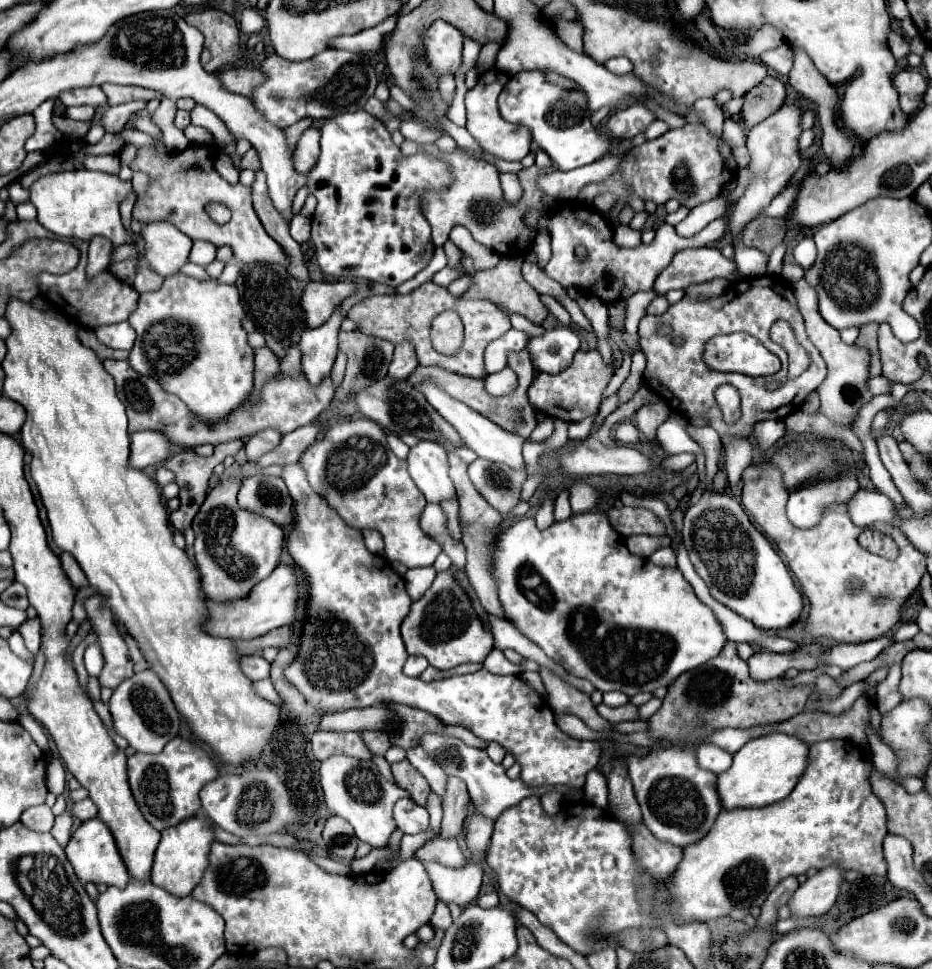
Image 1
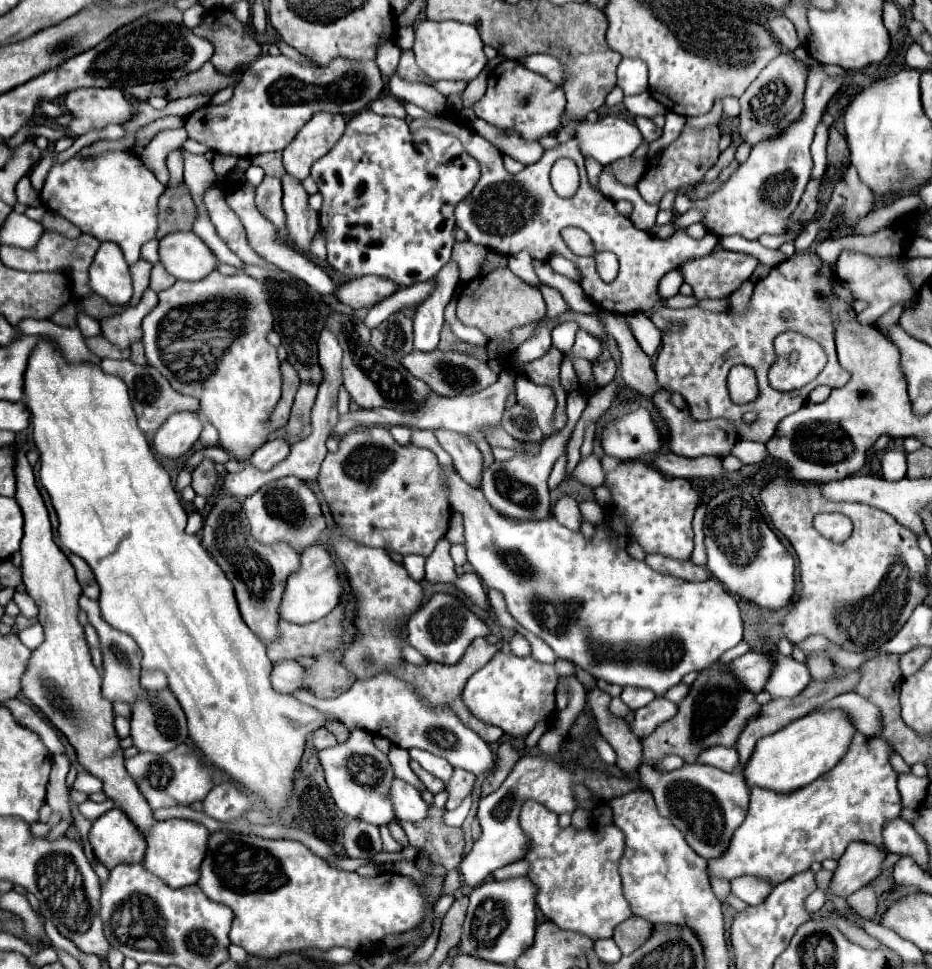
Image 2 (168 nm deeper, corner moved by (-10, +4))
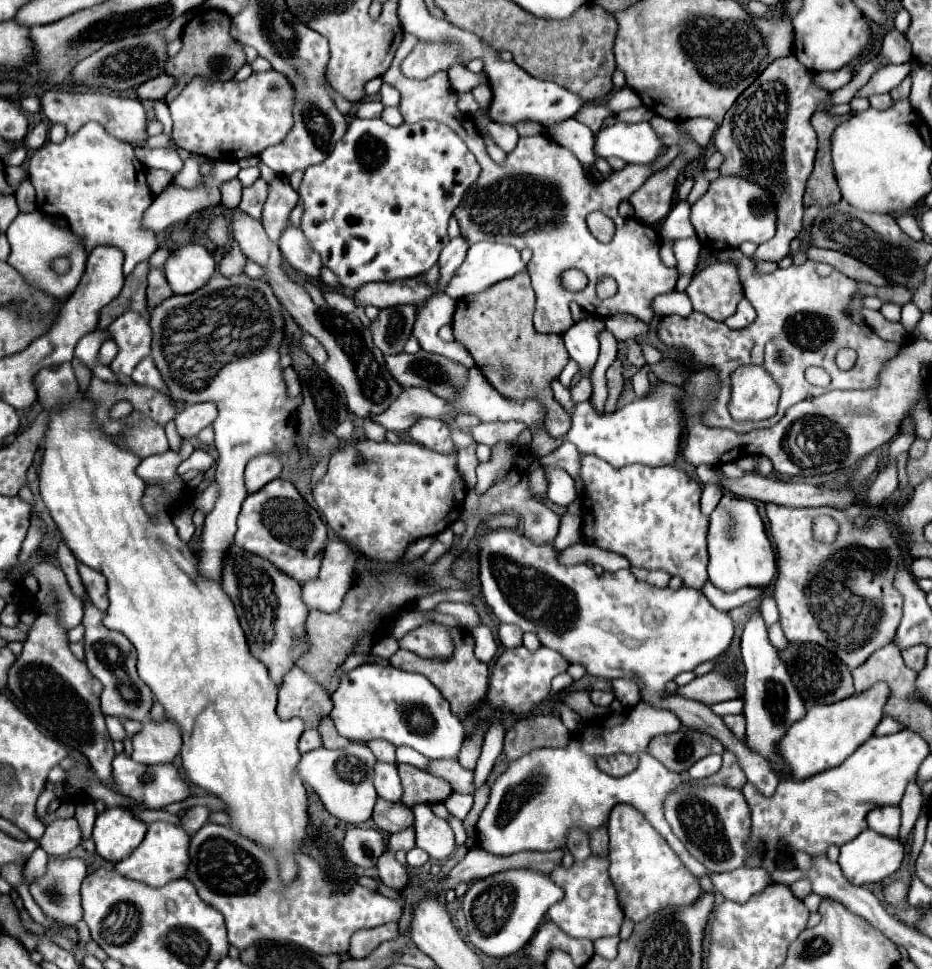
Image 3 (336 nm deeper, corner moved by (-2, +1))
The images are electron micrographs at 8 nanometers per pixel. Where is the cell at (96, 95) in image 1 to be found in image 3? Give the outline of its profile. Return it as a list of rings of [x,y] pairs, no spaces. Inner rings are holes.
[[[52,88],[48,90],[42,98],[42,112],[52,124],[62,124],[66,126],[66,132],[78,132],[84,124],[88,122],[98,122],[104,126],[104,130],[118,140],[144,140],[146,134],[146,116],[144,108],[138,100],[130,98],[120,98],[120,96],[110,96],[102,94],[96,90],[68,90],[68,88]]]

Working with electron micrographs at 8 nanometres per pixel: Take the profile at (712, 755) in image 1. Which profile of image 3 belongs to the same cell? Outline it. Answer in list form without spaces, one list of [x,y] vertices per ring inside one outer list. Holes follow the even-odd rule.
[[[710,754],[710,756],[698,760],[698,762],[688,770],[688,774],[690,774],[692,780],[700,780],[700,778],[708,778],[708,776],[716,774],[716,772],[720,770],[720,766],[722,766],[722,756]]]

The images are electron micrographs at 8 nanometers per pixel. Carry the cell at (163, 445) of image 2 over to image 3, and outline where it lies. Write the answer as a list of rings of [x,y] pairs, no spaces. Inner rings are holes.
[[[212,402],[190,404],[180,414],[176,414],[174,418],[176,432],[180,434],[180,438],[194,438],[200,430],[210,426],[216,416],[218,416],[218,410]]]

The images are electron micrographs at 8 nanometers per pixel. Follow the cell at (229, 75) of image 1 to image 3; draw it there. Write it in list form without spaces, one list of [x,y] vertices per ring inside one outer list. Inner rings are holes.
[[[160,74],[160,76],[144,82],[142,86],[138,86],[136,94],[140,100],[162,100],[166,96],[166,92],[172,90],[176,84],[178,84],[178,80],[174,76]]]

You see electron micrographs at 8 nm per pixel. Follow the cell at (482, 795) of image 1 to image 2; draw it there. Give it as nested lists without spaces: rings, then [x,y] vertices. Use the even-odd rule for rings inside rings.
[[[380,673],[364,681],[356,679],[350,689],[332,699],[320,699],[308,689],[304,689],[304,693],[296,693],[296,699],[312,705],[322,713],[332,713],[350,731],[364,729],[372,735],[388,737],[394,745],[400,745],[402,749],[424,749],[432,755],[444,757],[452,767],[466,769],[474,775],[482,775],[490,771],[490,767],[494,767],[494,753],[490,751],[488,743],[482,741],[472,729],[462,725],[462,721],[448,705],[428,703],[416,693],[416,687],[412,683],[402,681],[392,673]]]

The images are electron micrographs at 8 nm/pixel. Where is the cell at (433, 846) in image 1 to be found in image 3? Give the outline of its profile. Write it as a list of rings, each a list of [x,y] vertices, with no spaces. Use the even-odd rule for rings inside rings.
[[[378,798],[378,802],[376,802],[372,820],[376,822],[376,826],[380,830],[384,830],[388,834],[402,832],[406,828],[412,828],[412,824],[414,824],[414,816],[408,806],[404,806],[402,802],[394,804],[394,802],[388,802],[382,798]]]

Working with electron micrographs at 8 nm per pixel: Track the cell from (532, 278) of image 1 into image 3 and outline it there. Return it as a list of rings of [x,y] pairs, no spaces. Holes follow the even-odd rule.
[[[628,338],[628,340],[624,342],[624,346],[626,346],[626,360],[628,360],[628,364],[634,366],[634,368],[642,368],[646,362],[644,362],[644,358],[640,356],[640,346],[638,346],[636,338]]]

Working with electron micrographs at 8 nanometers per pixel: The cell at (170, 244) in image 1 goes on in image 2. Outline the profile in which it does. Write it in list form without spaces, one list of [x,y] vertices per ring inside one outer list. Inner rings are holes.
[[[178,231],[160,241],[160,263],[180,281],[200,281],[216,269],[218,259],[198,235]]]

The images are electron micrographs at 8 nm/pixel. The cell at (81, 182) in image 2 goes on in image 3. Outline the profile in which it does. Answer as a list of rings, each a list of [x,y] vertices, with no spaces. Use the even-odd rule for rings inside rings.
[[[88,122],[80,128],[80,132],[66,136],[62,144],[46,144],[34,150],[32,158],[28,160],[28,176],[36,188],[36,208],[46,216],[64,216],[70,224],[70,230],[84,242],[86,252],[102,244],[120,248],[124,252],[124,274],[130,274],[138,262],[148,260],[148,256],[158,248],[156,234],[144,230],[142,226],[144,212],[154,200],[146,184],[146,166],[136,160],[130,144],[108,136],[100,124]]]

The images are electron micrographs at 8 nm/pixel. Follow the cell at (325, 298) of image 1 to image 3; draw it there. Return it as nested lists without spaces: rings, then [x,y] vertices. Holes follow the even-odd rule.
[[[432,266],[422,276],[412,280],[394,280],[394,282],[372,282],[358,288],[352,296],[356,306],[376,306],[390,308],[396,304],[416,304],[434,294],[438,280],[438,266]]]

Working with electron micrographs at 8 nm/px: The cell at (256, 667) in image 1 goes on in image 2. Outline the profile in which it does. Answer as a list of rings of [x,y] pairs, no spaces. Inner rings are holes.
[[[282,661],[278,665],[274,665],[272,671],[272,685],[278,693],[284,695],[292,695],[298,689],[304,689],[304,677],[306,677],[306,669],[296,663],[296,661]]]

